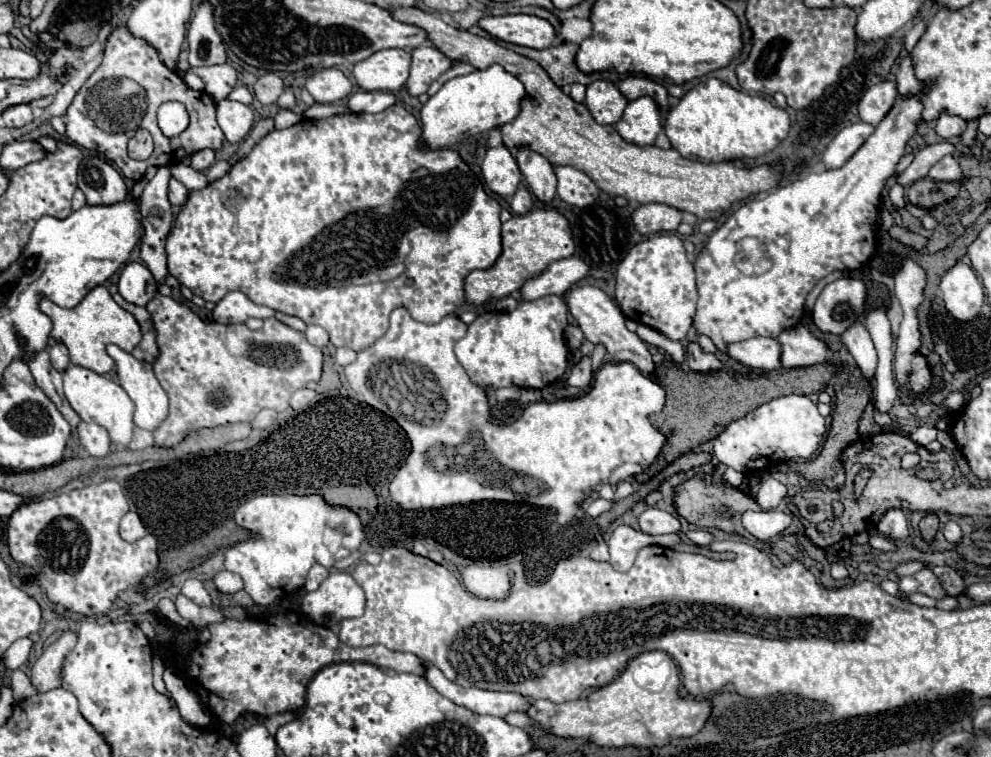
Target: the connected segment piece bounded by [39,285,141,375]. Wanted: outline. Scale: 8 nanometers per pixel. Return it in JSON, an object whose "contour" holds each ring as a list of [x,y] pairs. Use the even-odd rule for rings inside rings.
{"contour":[[[103,285],[91,289],[85,295],[85,299],[73,309],[59,307],[49,299],[41,299],[39,309],[53,323],[49,337],[53,337],[55,341],[63,343],[69,349],[71,363],[79,365],[79,367],[85,367],[85,369],[91,369],[99,375],[111,371],[113,365],[115,365],[115,361],[105,351],[105,347],[109,343],[115,343],[125,351],[133,351],[133,347],[141,341],[141,329],[139,329],[139,323],[135,321],[135,317],[131,313],[127,313],[125,309],[121,309]]]}

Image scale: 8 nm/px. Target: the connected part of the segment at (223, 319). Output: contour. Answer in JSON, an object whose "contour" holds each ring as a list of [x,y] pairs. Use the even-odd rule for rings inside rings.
{"contour":[[[241,291],[227,293],[213,309],[213,319],[219,323],[245,323],[249,317],[267,319],[273,315],[275,315],[275,311],[271,307],[255,305]]]}

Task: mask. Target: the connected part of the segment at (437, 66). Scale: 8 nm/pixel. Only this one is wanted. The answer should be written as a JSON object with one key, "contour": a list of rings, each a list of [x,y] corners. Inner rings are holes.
{"contour":[[[429,43],[417,47],[411,55],[413,61],[411,61],[411,77],[407,81],[407,89],[411,95],[419,97],[427,93],[429,85],[451,67],[451,59]]]}

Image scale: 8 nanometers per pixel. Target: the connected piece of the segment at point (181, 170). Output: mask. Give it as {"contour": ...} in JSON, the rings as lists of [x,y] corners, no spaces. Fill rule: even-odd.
{"contour":[[[177,163],[171,167],[171,175],[179,181],[183,181],[183,185],[189,189],[189,191],[195,191],[195,189],[203,189],[209,181],[205,177],[205,173],[193,169],[193,167],[187,167],[183,163]]]}

